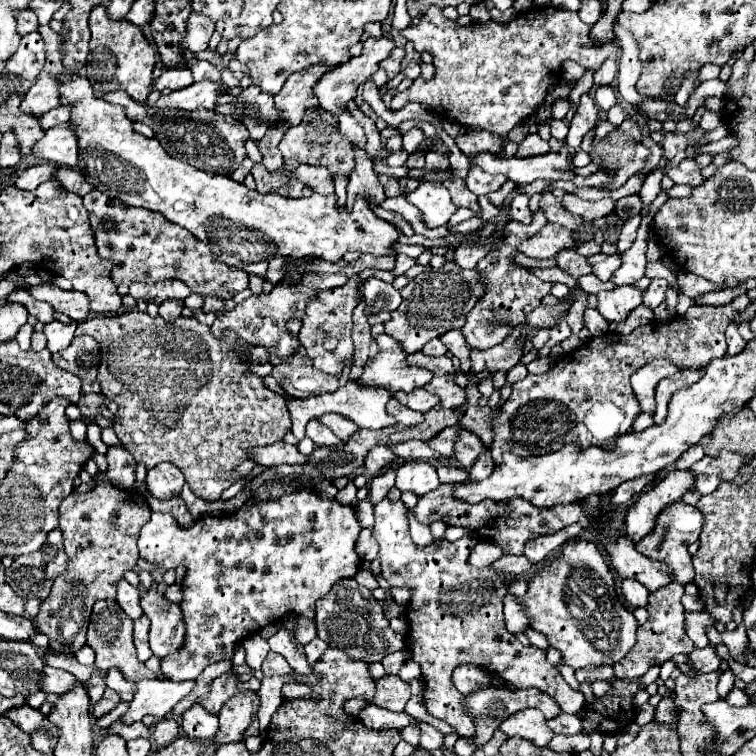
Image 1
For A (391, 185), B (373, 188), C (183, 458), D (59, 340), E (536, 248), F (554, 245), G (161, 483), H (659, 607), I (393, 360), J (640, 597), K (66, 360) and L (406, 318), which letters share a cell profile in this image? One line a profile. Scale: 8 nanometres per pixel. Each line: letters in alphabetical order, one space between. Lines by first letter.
A
B
C
D
E F
G
H
I
J
K
L

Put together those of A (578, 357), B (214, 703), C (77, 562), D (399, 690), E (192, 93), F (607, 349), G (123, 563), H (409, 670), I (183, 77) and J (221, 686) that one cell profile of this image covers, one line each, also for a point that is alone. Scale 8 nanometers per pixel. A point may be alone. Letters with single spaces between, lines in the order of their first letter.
A F
B J
C G
D
E
H
I

